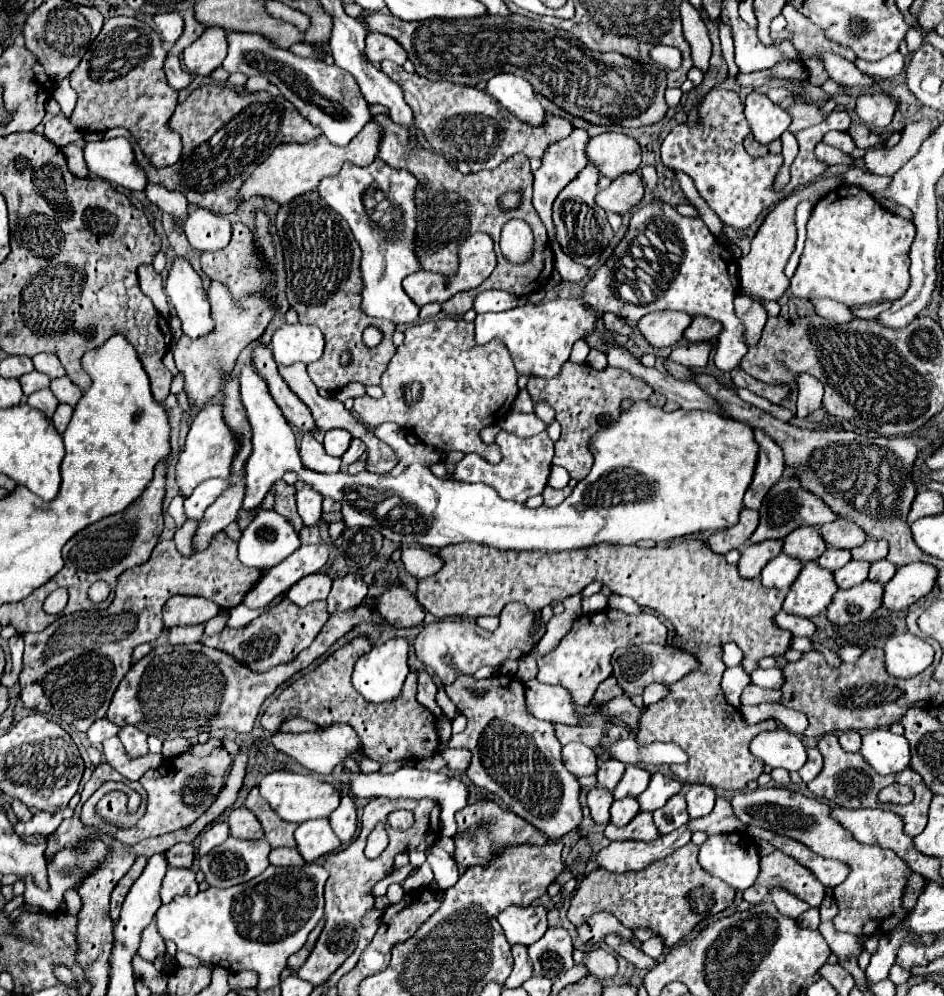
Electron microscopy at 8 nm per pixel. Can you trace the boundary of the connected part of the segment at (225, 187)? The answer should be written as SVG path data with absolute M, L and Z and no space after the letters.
M207 84L193 90L185 102L179 102L169 128L177 132L183 140L181 158L163 170L149 166L143 158L135 138L125 128L113 128L103 134L103 138L125 136L133 144L137 154L137 164L143 168L149 182L157 182L167 190L185 194L191 206L205 208L215 214L231 214L235 210L235 194L249 174L269 158L275 146L283 142L309 142L321 132L311 122L303 120L297 108L283 96L273 96L269 92L235 92L227 86Z

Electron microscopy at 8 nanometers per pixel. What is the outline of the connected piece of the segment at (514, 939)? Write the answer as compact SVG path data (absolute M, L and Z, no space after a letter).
M509 906L499 916L499 924L505 930L509 944L533 944L547 930L547 908L545 906Z

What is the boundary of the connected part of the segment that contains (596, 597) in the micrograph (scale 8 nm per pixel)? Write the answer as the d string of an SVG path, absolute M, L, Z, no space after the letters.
M598 592L589 598L583 598L582 612L584 614L600 612L607 607L607 601L607 597L601 592Z

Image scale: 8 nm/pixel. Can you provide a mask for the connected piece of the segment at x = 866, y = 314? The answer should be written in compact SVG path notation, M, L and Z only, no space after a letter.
M885 301L873 306L864 306L861 308L852 308L853 314L855 316L866 319L866 320L872 320L875 319L881 312L889 309L891 307L890 301Z

